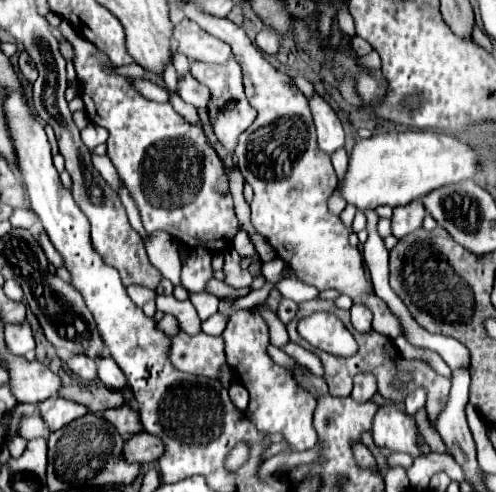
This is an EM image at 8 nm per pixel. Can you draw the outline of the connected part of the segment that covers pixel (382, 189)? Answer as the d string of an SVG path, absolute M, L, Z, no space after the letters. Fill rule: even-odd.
M421 130L421 132L385 132L371 136L367 140L357 140L355 148L349 156L349 166L343 176L343 180L337 182L337 188L347 204L353 204L357 210L375 210L377 206L401 206L407 204L415 198L421 198L423 194L451 184L459 182L465 178L473 178L477 172L477 154L475 150L467 144L461 142L449 134L439 134L431 130Z

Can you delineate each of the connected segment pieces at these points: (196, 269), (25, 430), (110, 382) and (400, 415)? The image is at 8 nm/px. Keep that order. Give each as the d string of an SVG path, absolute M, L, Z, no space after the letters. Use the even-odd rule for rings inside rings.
M191 250L189 260L183 264L181 282L189 292L205 292L207 282L213 278L211 252L209 250Z
M38 413L35 414L35 417L31 416L21 420L21 430L19 430L19 436L27 438L27 440L33 440L33 438L41 437L47 440L49 435L49 428Z
M103 356L97 360L97 370L99 370L99 380L115 390L123 390L127 386L127 378L121 372L121 368L117 366L115 360L111 360L109 356Z
M393 404L379 408L371 432L377 446L393 452L407 452L413 458L423 454L417 444L417 426L413 416L397 410Z

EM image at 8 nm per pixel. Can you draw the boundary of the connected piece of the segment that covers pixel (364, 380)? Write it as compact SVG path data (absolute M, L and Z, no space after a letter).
M357 374L355 376L355 386L353 386L353 398L357 402L367 402L371 396L377 392L377 380L373 374Z

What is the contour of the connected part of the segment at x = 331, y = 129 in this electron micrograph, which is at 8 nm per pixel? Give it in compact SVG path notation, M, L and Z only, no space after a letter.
M317 92L309 98L309 108L317 126L319 148L325 150L327 154L333 154L337 148L343 146L343 138L345 138L341 120L337 118L331 104L325 98L321 98Z

